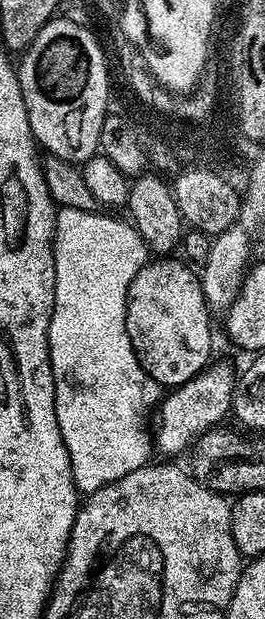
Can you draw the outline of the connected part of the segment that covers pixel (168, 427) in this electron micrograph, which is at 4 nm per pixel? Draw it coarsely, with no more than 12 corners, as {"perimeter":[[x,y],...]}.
{"perimeter":[[208,363],[157,405],[164,457],[222,425],[237,372]]}

